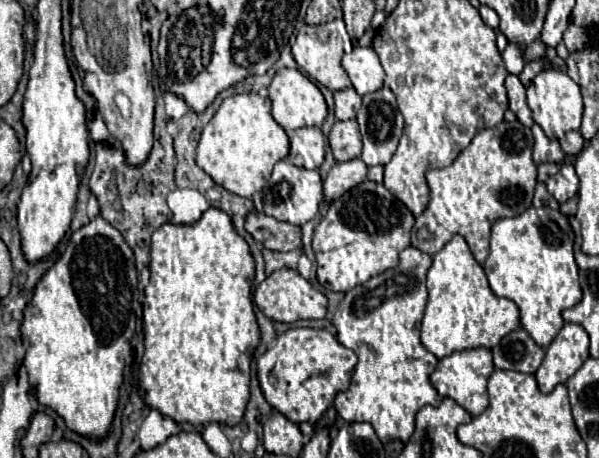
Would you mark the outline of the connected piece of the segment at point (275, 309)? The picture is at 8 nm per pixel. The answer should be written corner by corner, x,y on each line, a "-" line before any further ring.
281,268
275,270
267,280
263,280
255,288
255,304
257,308
271,320
275,322
295,322
295,320
305,320
305,318
325,318
327,312
327,298
319,290
315,290
297,270
291,268

